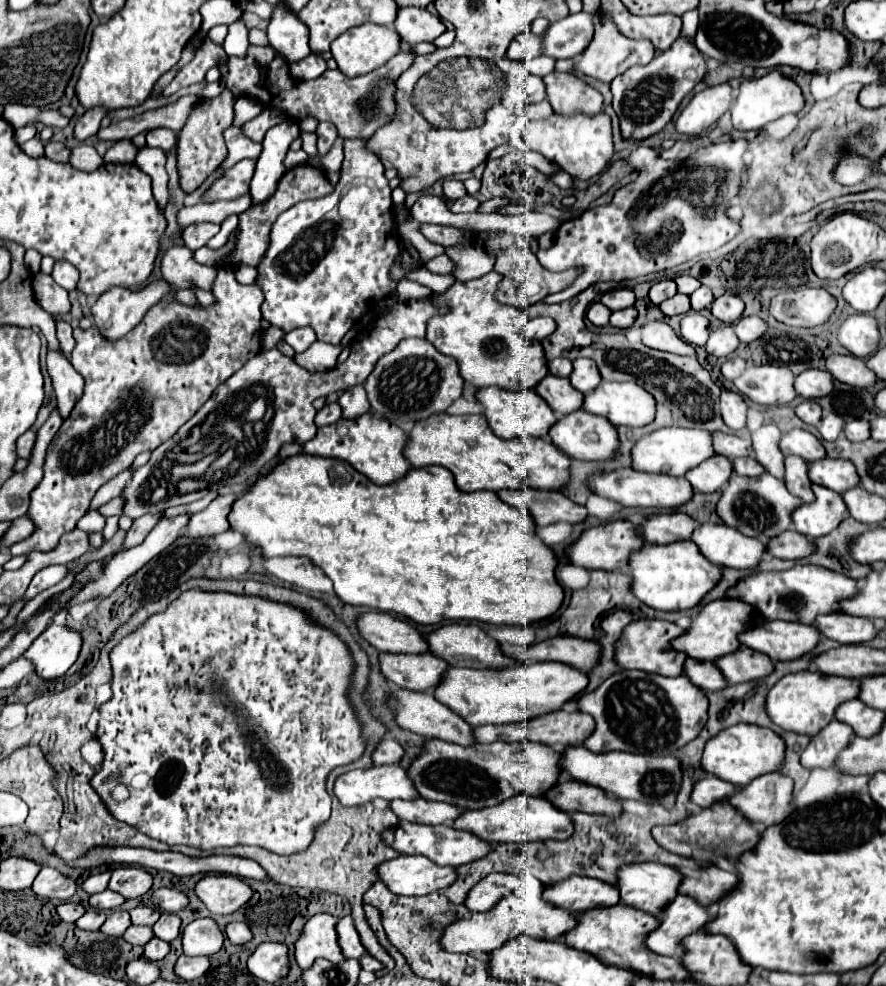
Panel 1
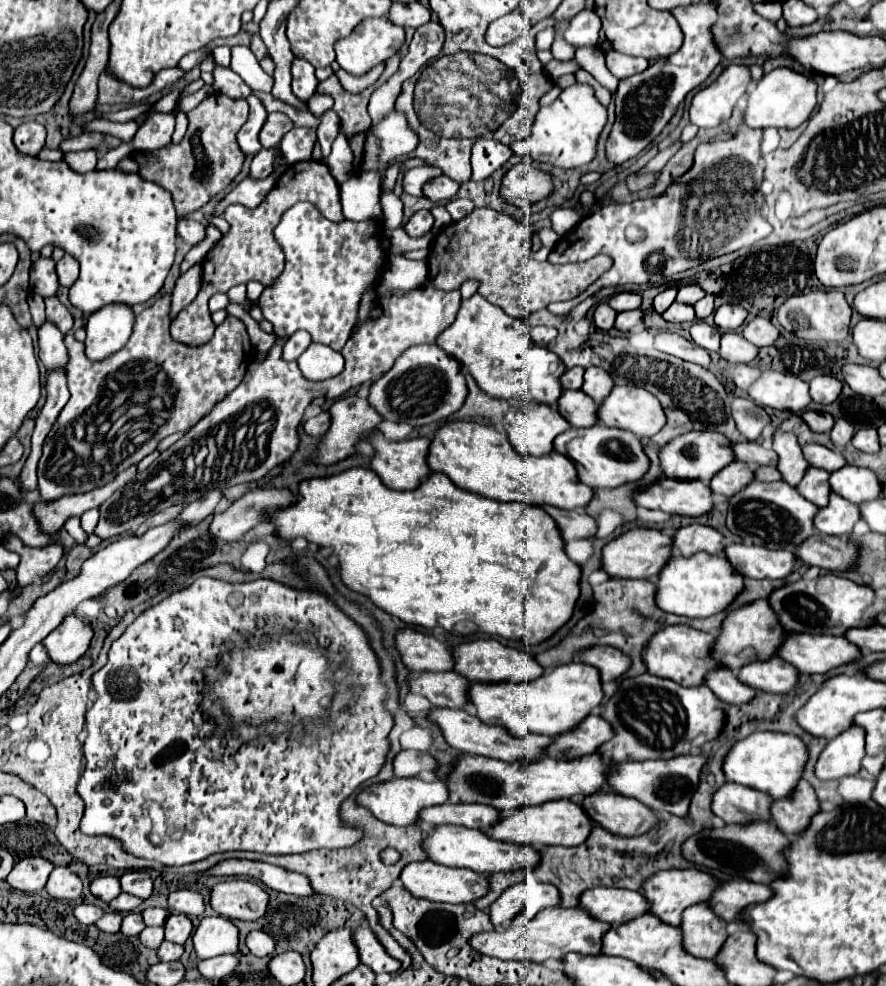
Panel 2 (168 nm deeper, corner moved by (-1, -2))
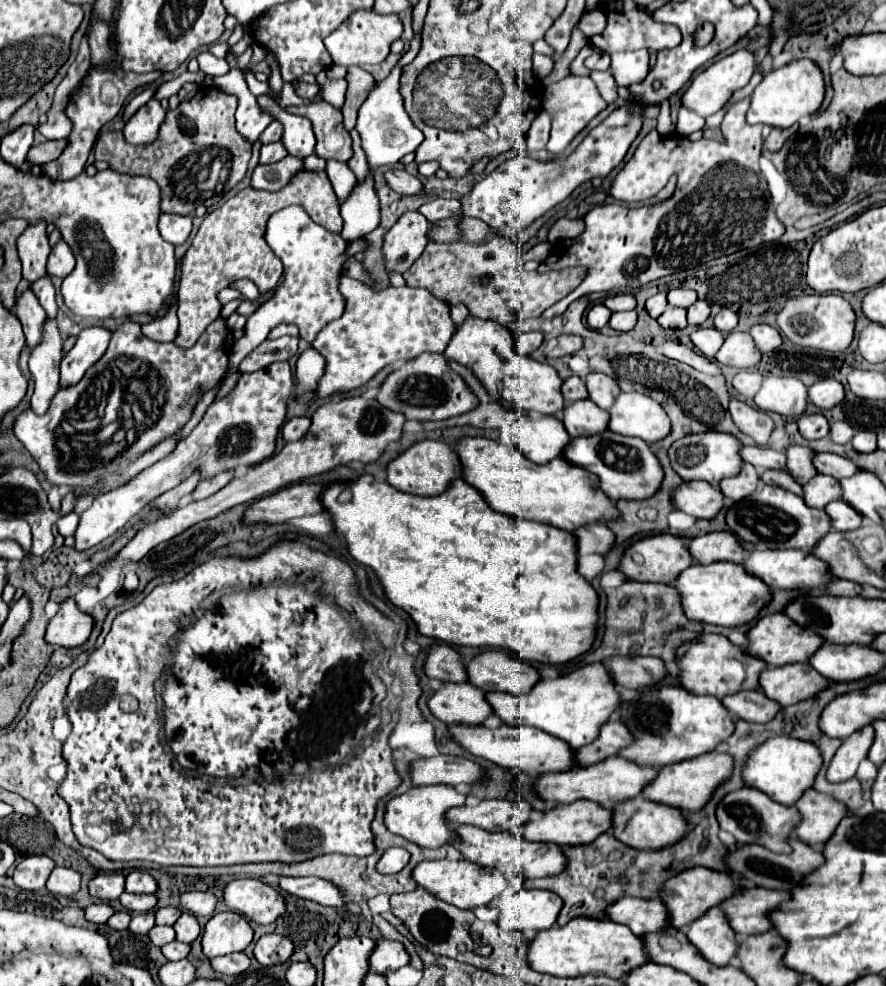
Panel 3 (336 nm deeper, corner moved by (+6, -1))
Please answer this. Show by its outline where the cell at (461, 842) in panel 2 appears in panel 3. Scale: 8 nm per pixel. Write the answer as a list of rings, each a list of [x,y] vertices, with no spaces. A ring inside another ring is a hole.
[[[461,825],[457,833],[459,833],[459,839],[453,843],[453,847],[457,847],[467,861],[473,861],[483,867],[499,869],[503,873],[523,873],[525,877],[535,879],[535,877],[551,877],[555,873],[561,873],[567,865],[567,857],[561,845],[557,843],[533,843],[533,841],[527,841],[525,837],[513,835],[511,831],[491,833],[471,825]]]

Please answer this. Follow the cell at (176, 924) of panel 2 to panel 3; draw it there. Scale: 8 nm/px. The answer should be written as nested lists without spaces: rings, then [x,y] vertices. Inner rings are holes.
[[[183,913],[173,927],[177,933],[177,941],[181,941],[181,943],[193,943],[201,933],[201,927],[199,927],[195,915],[191,915],[191,913]]]

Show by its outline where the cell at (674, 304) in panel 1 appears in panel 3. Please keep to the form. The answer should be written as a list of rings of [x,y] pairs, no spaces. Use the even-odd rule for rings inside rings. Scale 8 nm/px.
[[[669,305],[657,321],[663,329],[685,329],[687,327],[687,311]]]

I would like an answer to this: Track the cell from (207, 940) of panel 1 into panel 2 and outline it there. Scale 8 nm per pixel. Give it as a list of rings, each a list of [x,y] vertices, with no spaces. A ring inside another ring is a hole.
[[[202,918],[192,934],[198,958],[214,958],[220,954],[234,954],[238,950],[238,928],[222,918]]]

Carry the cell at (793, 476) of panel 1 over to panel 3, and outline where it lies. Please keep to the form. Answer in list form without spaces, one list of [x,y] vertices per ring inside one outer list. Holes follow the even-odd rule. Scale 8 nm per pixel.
[[[815,475],[807,485],[803,485],[805,503],[817,509],[823,509],[827,503],[841,499],[839,481],[829,475]]]

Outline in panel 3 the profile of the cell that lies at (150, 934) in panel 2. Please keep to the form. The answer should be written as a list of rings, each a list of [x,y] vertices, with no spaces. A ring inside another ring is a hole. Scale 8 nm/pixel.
[[[157,925],[155,929],[149,931],[149,937],[157,947],[163,947],[175,939],[175,931],[173,931],[173,927],[159,927]]]

